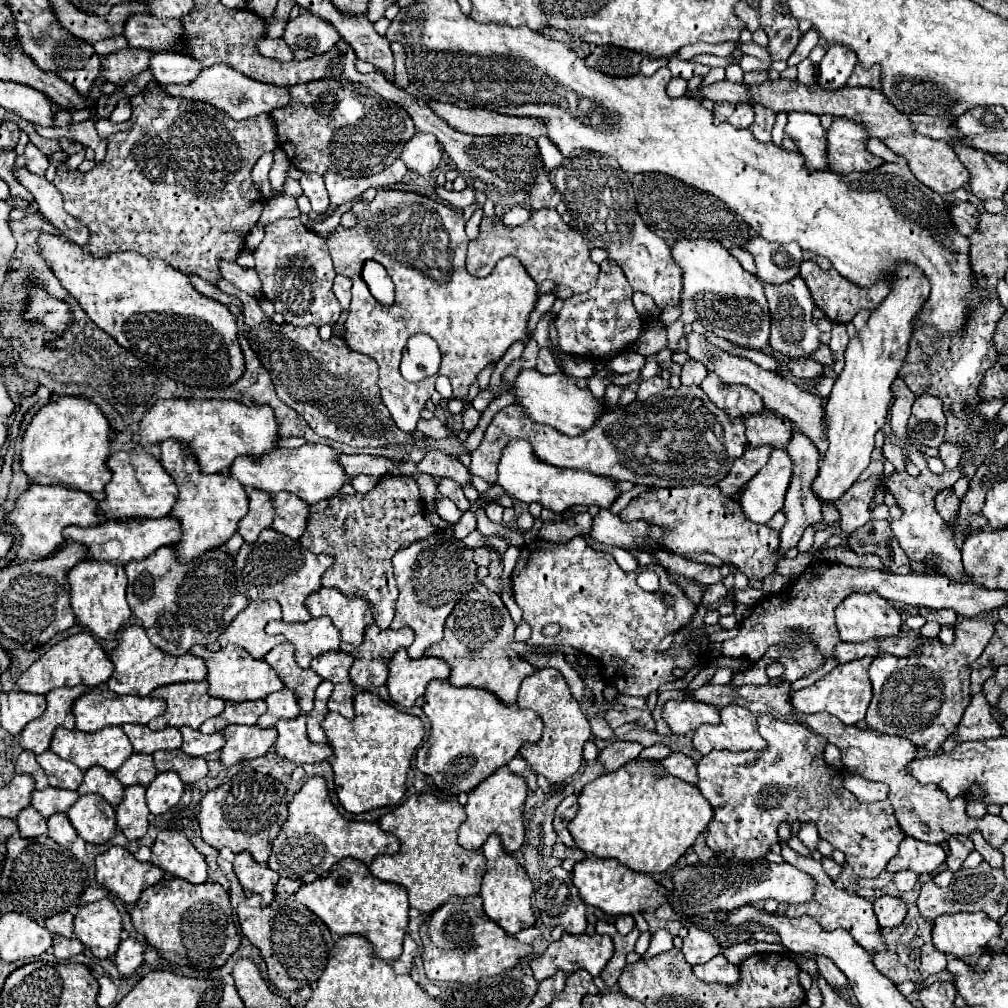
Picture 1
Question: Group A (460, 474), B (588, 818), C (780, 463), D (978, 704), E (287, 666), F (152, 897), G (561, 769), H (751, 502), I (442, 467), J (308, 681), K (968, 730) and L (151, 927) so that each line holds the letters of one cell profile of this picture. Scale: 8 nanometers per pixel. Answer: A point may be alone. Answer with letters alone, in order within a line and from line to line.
A I
B
C H
D K
E J
F L
G

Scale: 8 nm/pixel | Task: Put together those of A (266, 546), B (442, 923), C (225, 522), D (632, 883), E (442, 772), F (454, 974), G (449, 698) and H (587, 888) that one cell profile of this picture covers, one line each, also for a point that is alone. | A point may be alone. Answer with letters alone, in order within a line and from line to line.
A
B F
C
D H
E G

